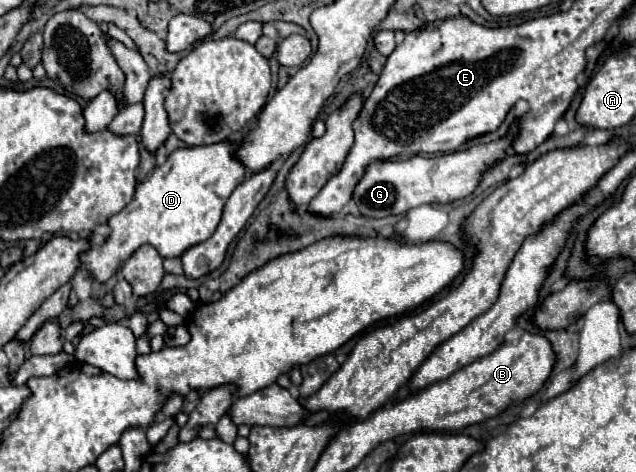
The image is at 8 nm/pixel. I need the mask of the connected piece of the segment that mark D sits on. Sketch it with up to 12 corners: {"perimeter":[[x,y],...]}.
{"perimeter":[[242,141],[170,153],[82,255],[104,283],[144,243],[208,239],[246,177]]}

